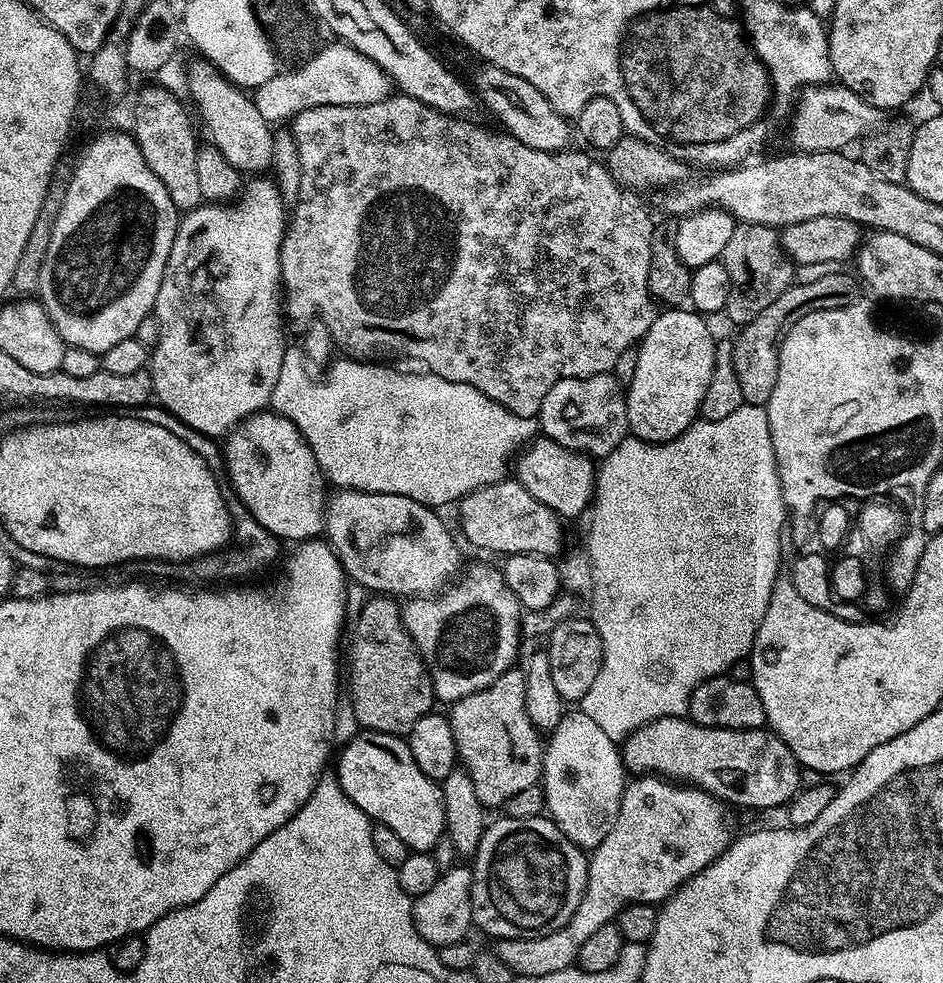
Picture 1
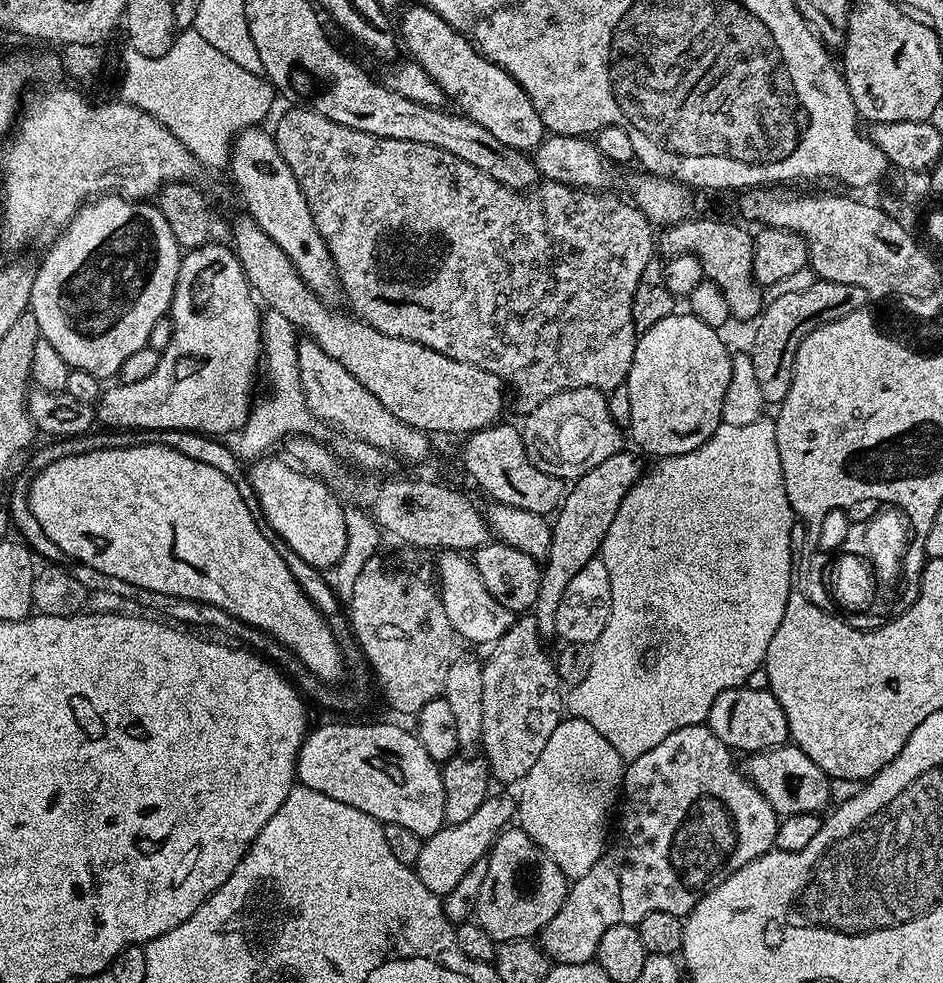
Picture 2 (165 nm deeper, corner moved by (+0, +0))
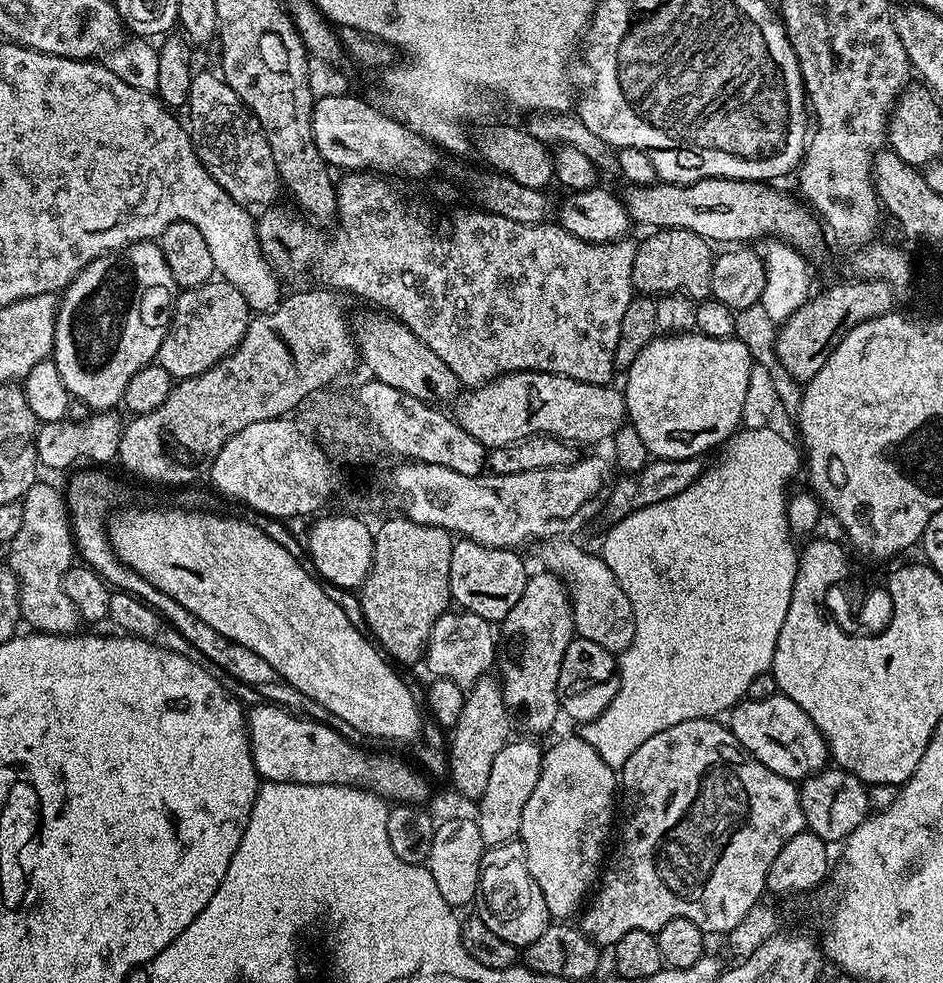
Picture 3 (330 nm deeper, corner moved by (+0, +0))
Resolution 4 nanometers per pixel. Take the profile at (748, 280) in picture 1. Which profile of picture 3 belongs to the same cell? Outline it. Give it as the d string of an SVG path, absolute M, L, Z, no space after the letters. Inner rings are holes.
M661 228L636 245L632 286L640 294L683 294L697 302L711 297L710 274L713 245L698 234L681 228Z

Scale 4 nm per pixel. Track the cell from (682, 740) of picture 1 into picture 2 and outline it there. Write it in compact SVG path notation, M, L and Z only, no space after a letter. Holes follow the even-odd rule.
M789 742L780 744L776 748L764 748L760 752L751 753L745 760L748 761L742 764L744 775L762 794L762 798L766 798L766 802L770 802L777 817L783 818L811 812L820 814L829 807L828 784L830 785L830 778L817 764L810 762L810 758L806 758L806 754L795 744Z

